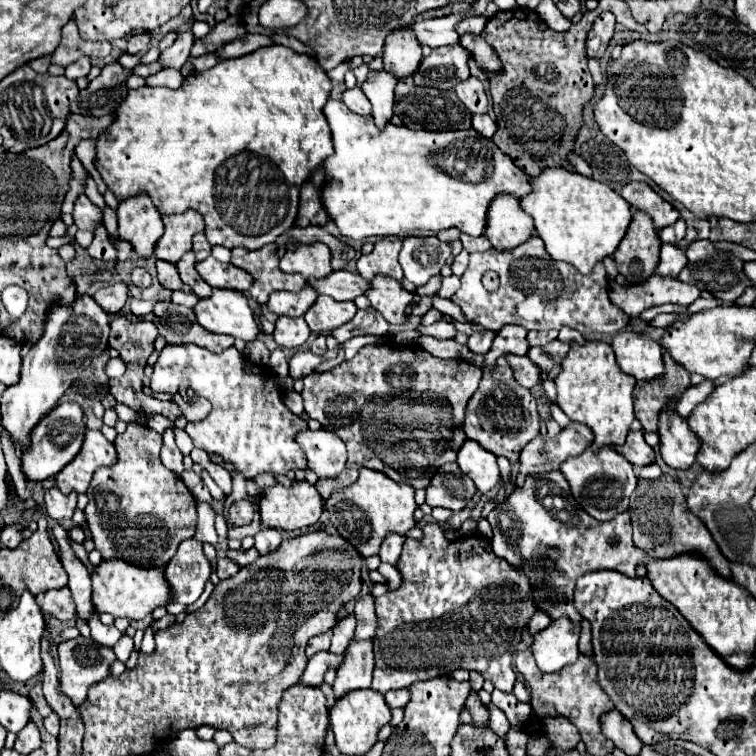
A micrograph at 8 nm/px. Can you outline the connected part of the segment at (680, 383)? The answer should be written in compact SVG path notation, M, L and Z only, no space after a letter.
M667 352L663 354L663 366L667 368L667 380L653 380L647 384L639 384L635 390L635 418L643 424L645 432L657 432L657 420L659 412L667 406L671 398L679 398L687 388L689 372L685 368L679 368Z

